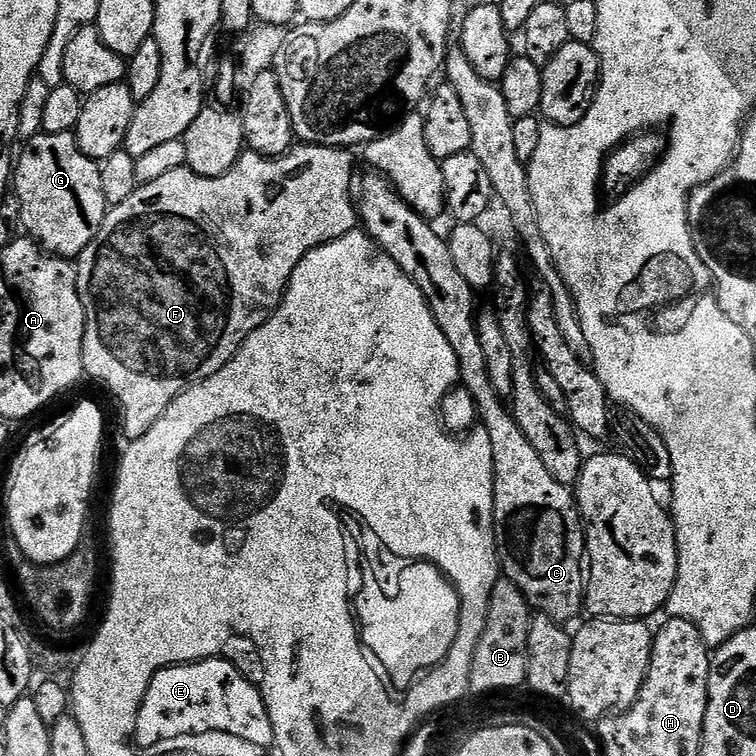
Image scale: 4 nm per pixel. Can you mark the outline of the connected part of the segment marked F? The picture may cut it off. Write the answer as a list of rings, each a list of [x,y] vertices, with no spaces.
[[[303,142],[297,143],[293,146],[284,156],[278,157],[266,157],[260,156],[258,153],[248,150],[245,151],[237,162],[228,172],[222,174],[220,177],[202,177],[191,171],[187,166],[183,168],[175,168],[170,174],[164,174],[162,178],[156,178],[154,182],[149,184],[141,184],[137,187],[134,194],[130,194],[130,198],[122,204],[117,204],[111,209],[110,220],[117,224],[118,227],[109,234],[108,237],[103,237],[102,243],[99,239],[94,242],[90,242],[90,246],[86,246],[86,250],[78,257],[78,263],[76,264],[76,281],[78,282],[78,294],[82,298],[82,306],[84,307],[84,313],[86,314],[86,330],[84,331],[84,371],[90,377],[93,376],[100,384],[105,384],[106,387],[112,391],[114,399],[120,403],[120,416],[124,419],[124,432],[128,435],[129,441],[142,438],[146,434],[146,430],[150,430],[150,426],[154,426],[154,422],[158,422],[158,418],[161,414],[170,407],[176,400],[176,397],[180,393],[185,392],[186,389],[191,388],[200,380],[210,378],[215,372],[221,372],[222,366],[226,366],[230,362],[230,358],[236,357],[236,351],[244,347],[246,338],[254,330],[258,330],[268,320],[269,316],[276,311],[276,307],[284,299],[284,291],[288,288],[290,278],[294,274],[294,270],[298,266],[298,262],[302,262],[302,258],[306,258],[306,254],[310,250],[314,250],[318,246],[323,244],[329,244],[334,242],[338,238],[342,238],[347,232],[353,231],[358,224],[358,208],[354,203],[354,176],[352,180],[352,155],[351,151],[343,148],[327,148],[321,144],[306,144]]]

